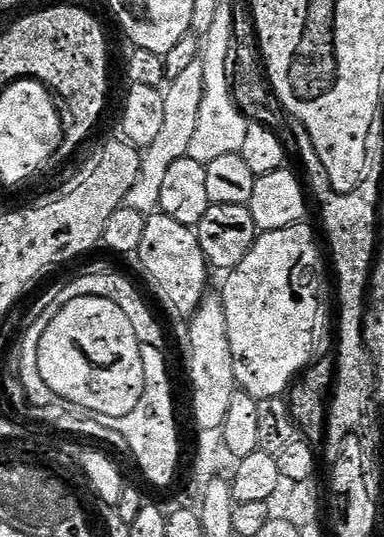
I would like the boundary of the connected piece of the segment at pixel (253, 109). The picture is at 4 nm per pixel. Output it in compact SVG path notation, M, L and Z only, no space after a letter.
M240 21L235 27L235 53L233 73L230 75L230 90L233 99L240 110L251 122L260 122L275 131L283 140L288 151L299 153L299 158L311 170L319 170L321 163L307 129L295 119L295 115L287 113L275 91L271 89L271 79L267 77L267 68L263 61L263 51L259 49L259 40L255 33L254 21Z

